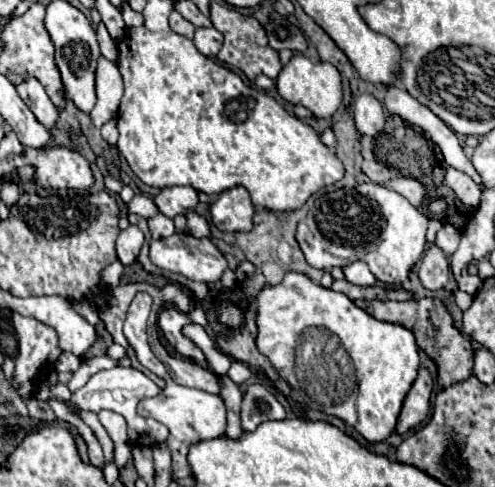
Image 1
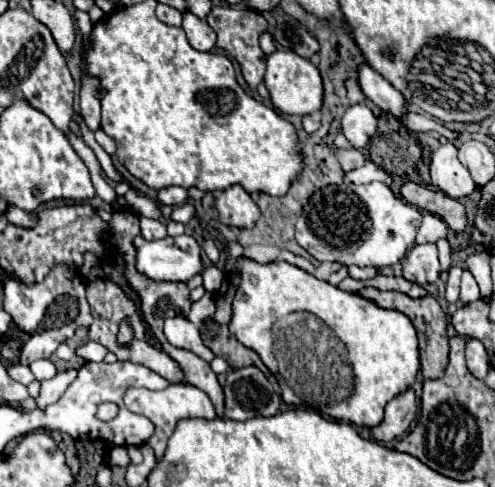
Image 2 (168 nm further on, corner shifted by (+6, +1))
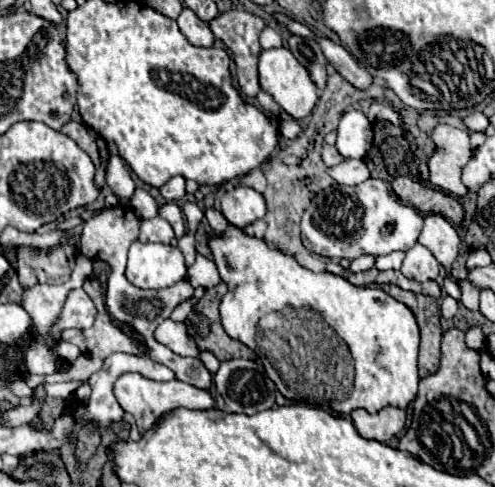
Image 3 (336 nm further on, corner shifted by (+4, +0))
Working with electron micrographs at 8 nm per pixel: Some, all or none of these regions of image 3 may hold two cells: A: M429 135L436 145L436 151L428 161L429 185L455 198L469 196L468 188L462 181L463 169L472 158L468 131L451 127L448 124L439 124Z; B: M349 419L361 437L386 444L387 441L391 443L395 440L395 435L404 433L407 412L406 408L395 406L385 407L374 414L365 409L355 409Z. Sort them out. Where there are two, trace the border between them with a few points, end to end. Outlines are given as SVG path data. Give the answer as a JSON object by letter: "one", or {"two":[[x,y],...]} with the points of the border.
{"A":"one","B":"one"}

